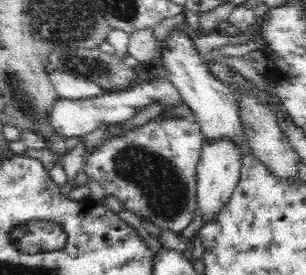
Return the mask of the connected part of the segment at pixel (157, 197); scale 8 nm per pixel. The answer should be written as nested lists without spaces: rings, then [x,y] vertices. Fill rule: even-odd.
[[[156,116],[154,120],[144,120],[144,124],[136,124],[136,127],[124,136],[108,138],[102,146],[87,157],[85,176],[94,178],[109,197],[118,199],[128,215],[134,213],[140,219],[151,222],[158,228],[180,234],[195,217],[194,210],[197,208],[196,165],[205,141],[205,136],[196,120]]]

